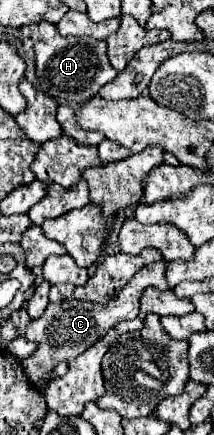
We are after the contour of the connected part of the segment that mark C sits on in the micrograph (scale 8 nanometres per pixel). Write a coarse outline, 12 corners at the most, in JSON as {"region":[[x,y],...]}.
{"region":[[165,260],[143,266],[107,306],[49,304],[25,330],[21,362],[39,384],[115,324],[137,318],[147,286],[167,290]]}

